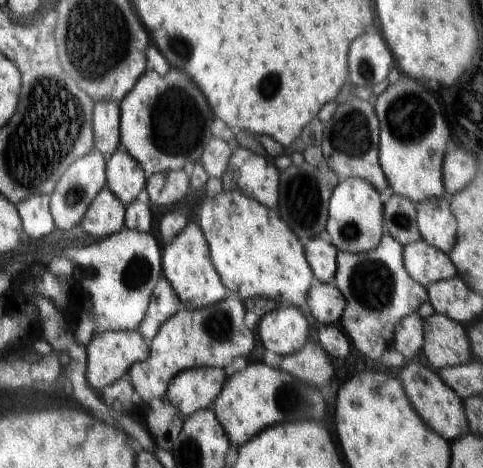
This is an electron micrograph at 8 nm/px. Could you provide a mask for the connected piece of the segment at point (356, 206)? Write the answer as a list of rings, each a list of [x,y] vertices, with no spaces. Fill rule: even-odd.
[[[345,178],[341,179],[332,191],[330,198],[330,216],[326,231],[330,234],[331,243],[342,252],[359,253],[370,252],[378,246],[384,230],[383,224],[384,207],[380,193],[374,188],[374,185],[362,178]]]

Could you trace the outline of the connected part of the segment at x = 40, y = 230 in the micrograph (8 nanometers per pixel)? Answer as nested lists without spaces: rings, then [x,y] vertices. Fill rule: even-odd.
[[[46,195],[29,196],[15,207],[19,208],[23,217],[25,234],[29,240],[51,239],[56,228],[54,217],[50,216],[51,198]]]

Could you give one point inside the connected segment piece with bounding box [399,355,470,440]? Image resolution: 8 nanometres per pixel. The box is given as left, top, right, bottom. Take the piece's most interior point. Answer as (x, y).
(438, 406)

